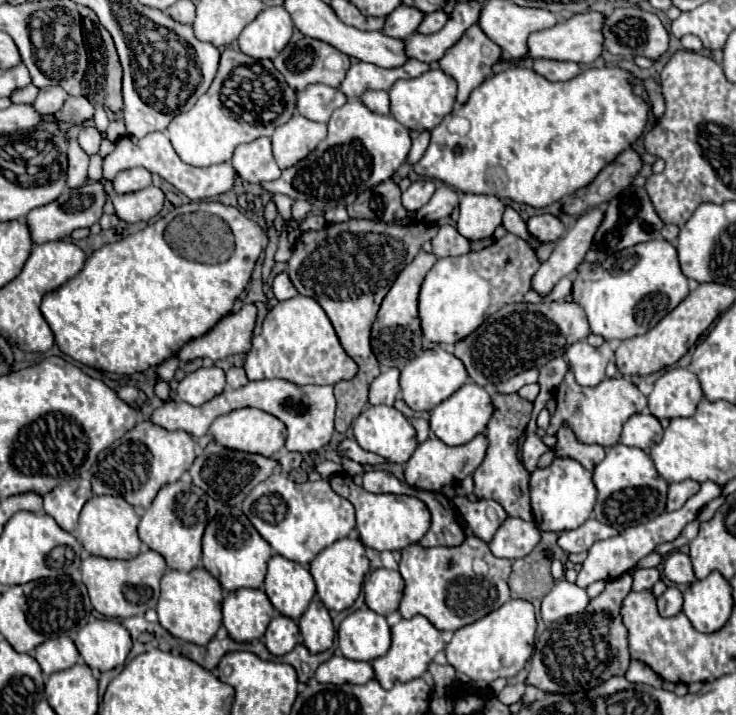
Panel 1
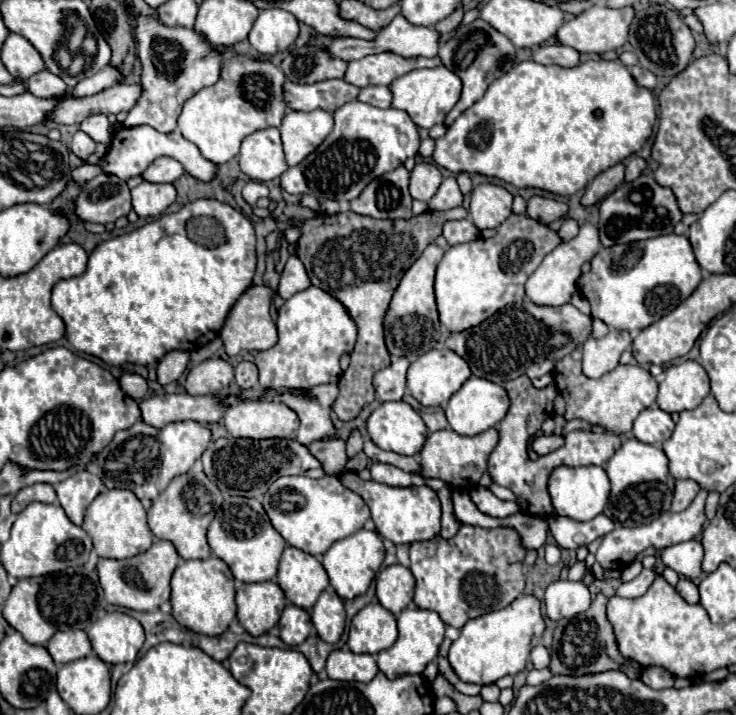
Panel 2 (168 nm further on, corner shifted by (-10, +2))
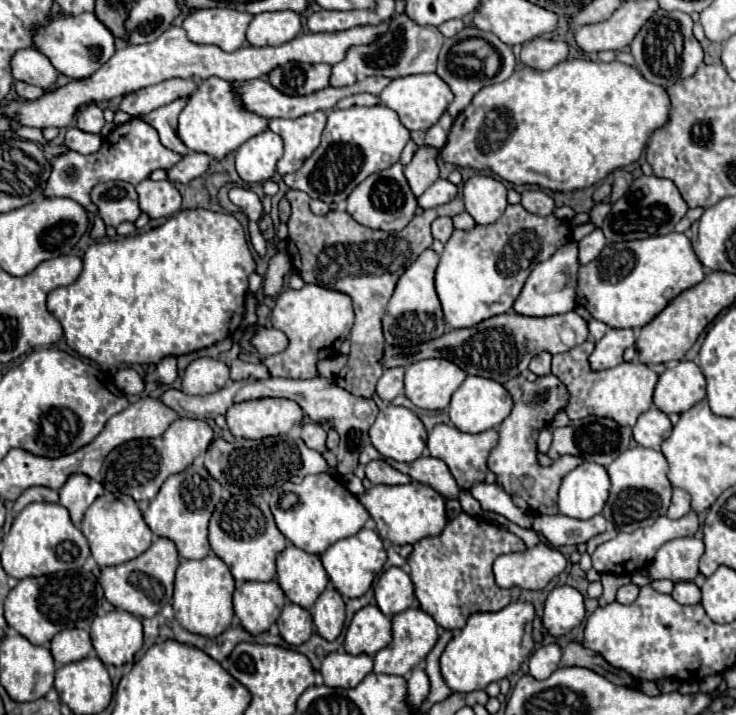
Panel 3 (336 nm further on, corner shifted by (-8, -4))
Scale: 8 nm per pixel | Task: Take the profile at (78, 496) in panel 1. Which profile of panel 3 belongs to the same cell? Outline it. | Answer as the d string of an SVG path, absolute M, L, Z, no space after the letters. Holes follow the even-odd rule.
M70 475L64 487L58 491L58 495L60 495L60 505L68 509L72 523L80 527L86 509L92 505L96 497L102 495L102 485L86 475Z

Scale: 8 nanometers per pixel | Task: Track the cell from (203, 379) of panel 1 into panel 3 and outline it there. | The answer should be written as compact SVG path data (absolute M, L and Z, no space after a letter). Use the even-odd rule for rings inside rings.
M196 359L192 361L182 377L182 391L188 395L210 395L228 383L230 369L216 359Z

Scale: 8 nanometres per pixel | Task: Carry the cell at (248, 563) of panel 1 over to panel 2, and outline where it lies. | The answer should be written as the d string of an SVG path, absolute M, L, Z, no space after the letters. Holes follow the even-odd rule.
M228 497L208 527L208 545L212 553L230 567L232 575L238 581L260 583L272 581L276 577L278 561L286 547L286 541L272 527L260 501L248 497Z

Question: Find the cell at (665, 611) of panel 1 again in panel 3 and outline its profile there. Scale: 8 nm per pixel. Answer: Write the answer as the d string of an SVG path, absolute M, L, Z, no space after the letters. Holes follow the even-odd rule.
M682 581L674 585L672 597L682 605L696 605L700 603L700 589L692 581Z

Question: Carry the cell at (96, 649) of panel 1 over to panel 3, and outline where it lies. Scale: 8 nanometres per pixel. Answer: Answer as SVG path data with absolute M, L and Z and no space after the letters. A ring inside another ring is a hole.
M110 611L92 621L92 645L104 665L130 663L142 649L142 623L126 611Z

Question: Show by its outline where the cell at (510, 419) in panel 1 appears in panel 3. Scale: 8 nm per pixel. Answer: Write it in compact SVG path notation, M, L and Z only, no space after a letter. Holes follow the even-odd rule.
M514 377L514 381L508 381L506 391L512 395L514 409L512 413L502 421L498 433L500 441L492 449L488 457L488 469L496 475L496 483L508 493L508 495L520 495L534 515L558 515L558 485L566 473L576 469L584 463L580 457L560 457L550 467L542 467L536 461L536 437L540 429L544 429L548 423L542 415L556 415L566 405L566 387L554 377L538 377L534 383L530 383L526 377Z

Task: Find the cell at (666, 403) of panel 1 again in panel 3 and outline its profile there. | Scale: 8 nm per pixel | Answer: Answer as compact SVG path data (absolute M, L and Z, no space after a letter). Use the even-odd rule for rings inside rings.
M678 361L656 383L654 405L666 415L684 413L706 397L706 379L696 363Z

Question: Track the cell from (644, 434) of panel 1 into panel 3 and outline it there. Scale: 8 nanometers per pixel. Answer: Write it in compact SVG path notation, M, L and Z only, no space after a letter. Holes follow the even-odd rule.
M652 405L646 413L642 413L638 417L638 421L632 427L632 431L634 431L634 439L636 439L638 445L658 451L660 443L672 431L672 423L666 417L666 413L662 413L658 407Z

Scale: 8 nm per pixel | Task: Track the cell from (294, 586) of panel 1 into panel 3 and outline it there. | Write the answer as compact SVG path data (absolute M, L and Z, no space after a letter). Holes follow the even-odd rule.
M288 545L276 559L278 583L284 595L304 609L310 609L326 589L328 575L316 555Z

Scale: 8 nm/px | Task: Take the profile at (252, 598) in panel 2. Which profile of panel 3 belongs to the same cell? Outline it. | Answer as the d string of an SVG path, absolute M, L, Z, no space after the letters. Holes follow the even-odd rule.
M244 581L234 591L234 613L250 635L260 635L276 623L286 605L284 593L276 581Z

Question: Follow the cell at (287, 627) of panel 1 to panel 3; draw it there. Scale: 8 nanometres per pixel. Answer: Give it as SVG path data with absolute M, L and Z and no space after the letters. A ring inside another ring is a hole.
M286 603L278 619L278 629L280 629L280 637L288 645L298 647L304 641L308 641L312 635L312 615L294 603Z

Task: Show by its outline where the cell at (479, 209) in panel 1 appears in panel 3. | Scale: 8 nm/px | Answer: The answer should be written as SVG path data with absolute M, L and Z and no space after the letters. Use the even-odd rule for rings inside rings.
M470 177L464 183L462 195L466 211L472 215L476 225L496 223L508 207L504 185L492 177Z

